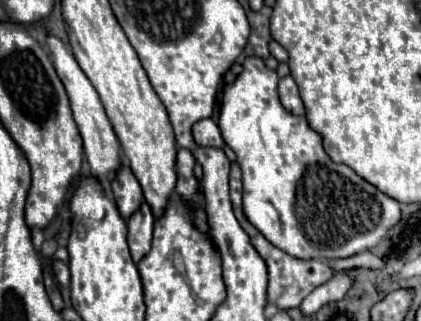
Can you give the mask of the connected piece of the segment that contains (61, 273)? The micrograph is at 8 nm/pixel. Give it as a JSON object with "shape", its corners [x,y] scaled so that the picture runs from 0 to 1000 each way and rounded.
{"shape":[[[128,813],[124,838],[128,838],[128,857],[133,857],[138,882],[152,888],[152,894],[162,894],[166,888],[166,838],[162,838],[162,826],[147,819],[147,813]]]}

